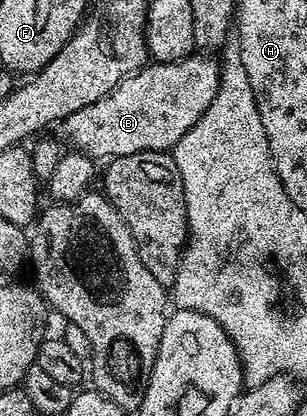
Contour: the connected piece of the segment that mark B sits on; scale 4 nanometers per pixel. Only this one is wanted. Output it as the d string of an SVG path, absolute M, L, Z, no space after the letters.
M198 52L191 53L189 58L158 60L153 64L147 64L138 73L123 79L102 99L62 119L58 124L59 139L73 151L87 154L95 160L132 156L141 150L173 151L180 138L203 118L204 112L208 111L208 106L216 96L218 85L221 83L221 70L217 57L203 56Z

